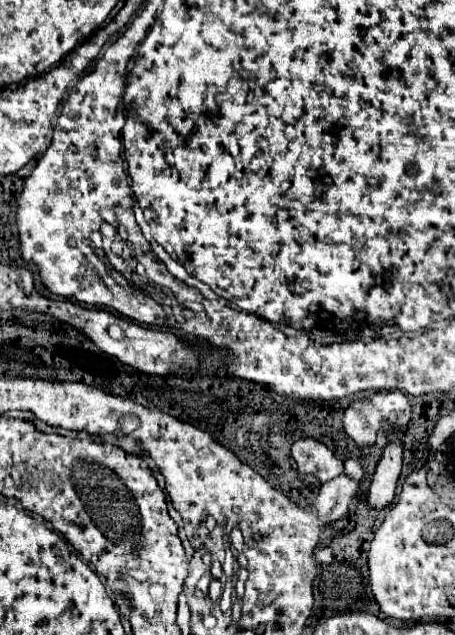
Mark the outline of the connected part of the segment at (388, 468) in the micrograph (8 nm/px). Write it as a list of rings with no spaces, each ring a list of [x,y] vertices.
[[[401,439],[385,445],[381,459],[377,463],[377,469],[375,469],[373,481],[371,481],[371,487],[369,487],[367,499],[369,499],[371,507],[381,509],[393,501],[395,485],[397,485],[397,479],[399,479],[399,473],[403,467],[403,449],[405,449],[405,445]]]

